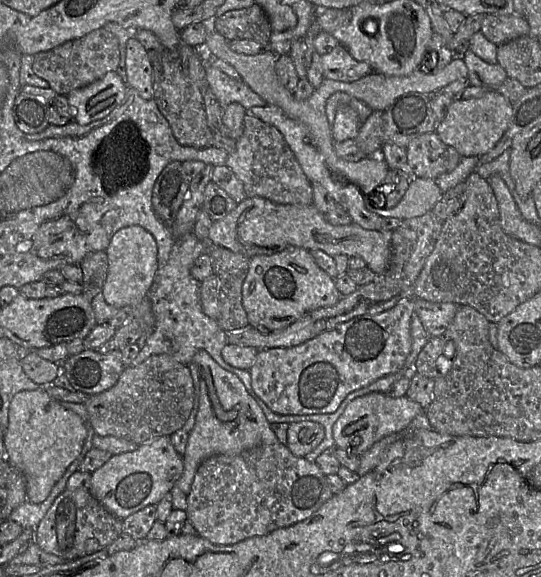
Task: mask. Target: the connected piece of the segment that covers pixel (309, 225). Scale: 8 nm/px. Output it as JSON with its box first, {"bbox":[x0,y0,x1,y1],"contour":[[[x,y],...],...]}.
{"bbox":[208,197,391,276],"contour":[[[246,197],[226,217],[212,223],[208,242],[250,259],[286,248],[321,250],[332,257],[337,254],[358,256],[378,276],[383,275],[390,265],[391,235],[390,230],[367,230],[353,222],[348,225],[332,225],[313,204],[280,205],[265,198]]]}

